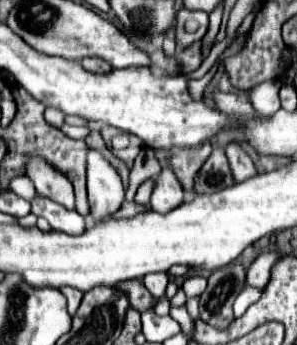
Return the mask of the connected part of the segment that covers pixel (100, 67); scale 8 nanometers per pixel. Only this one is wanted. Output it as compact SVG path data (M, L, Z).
M82 59L80 63L82 63L84 69L92 71L92 73L102 73L104 75L104 73L110 73L112 71L112 67L108 63L100 61L100 59Z

